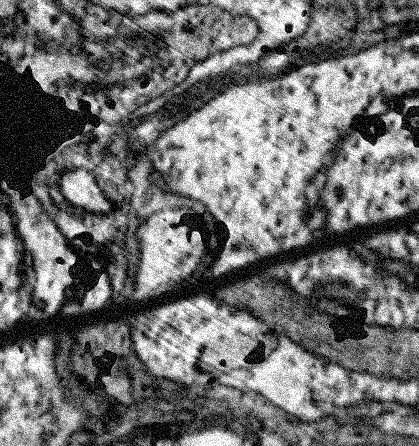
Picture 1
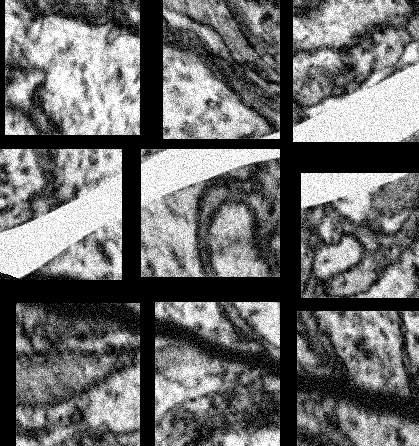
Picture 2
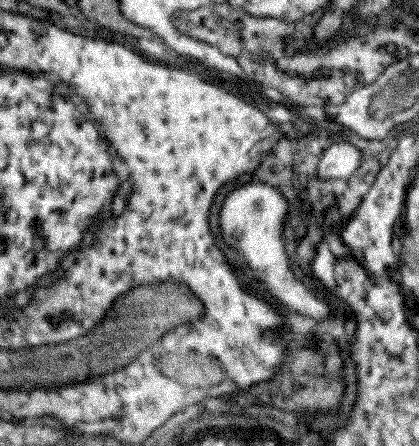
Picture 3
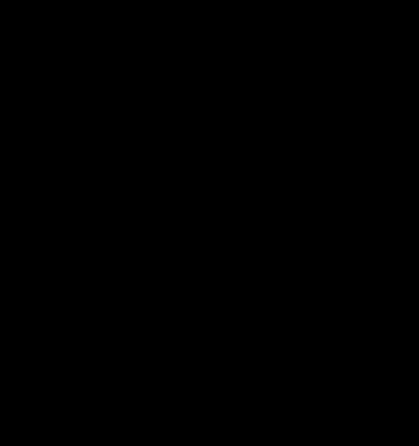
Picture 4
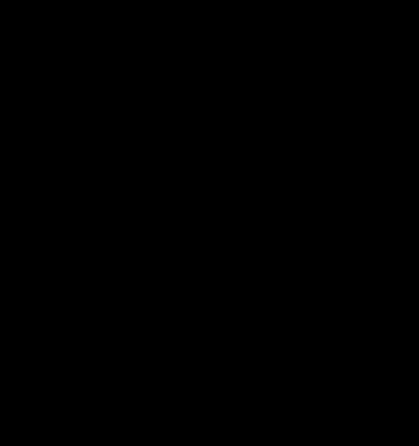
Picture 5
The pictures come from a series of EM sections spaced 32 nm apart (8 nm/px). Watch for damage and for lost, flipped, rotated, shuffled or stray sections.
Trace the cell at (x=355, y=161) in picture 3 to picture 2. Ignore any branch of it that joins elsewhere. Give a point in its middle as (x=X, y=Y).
(x=329, y=260)

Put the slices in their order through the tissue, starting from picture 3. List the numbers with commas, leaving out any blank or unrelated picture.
3, 1, 2

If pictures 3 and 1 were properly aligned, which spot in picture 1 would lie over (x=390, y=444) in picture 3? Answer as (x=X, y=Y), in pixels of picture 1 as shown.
(x=14, y=417)

